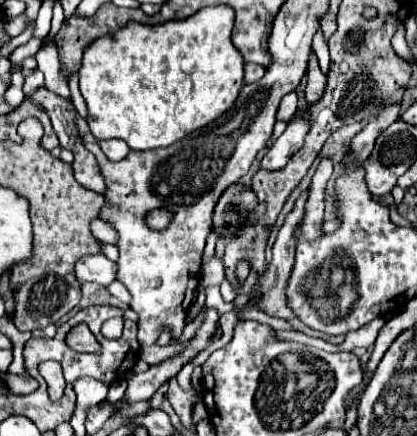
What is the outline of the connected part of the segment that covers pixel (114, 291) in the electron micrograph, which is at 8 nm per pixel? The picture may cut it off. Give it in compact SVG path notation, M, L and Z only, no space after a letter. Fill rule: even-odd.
M113 281L113 283L109 283L107 285L107 291L113 295L113 297L117 297L119 301L123 301L123 303L129 303L129 299L131 299L131 295L129 295L129 291L119 283L119 281Z

